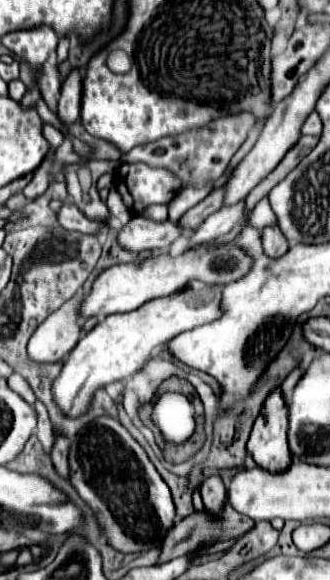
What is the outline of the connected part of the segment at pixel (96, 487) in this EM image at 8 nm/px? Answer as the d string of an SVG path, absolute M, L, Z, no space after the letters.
M99 416L75 438L69 448L69 480L93 508L109 544L119 552L147 552L157 548L173 526L175 506L145 450L111 416Z

